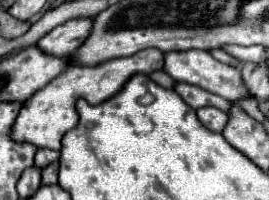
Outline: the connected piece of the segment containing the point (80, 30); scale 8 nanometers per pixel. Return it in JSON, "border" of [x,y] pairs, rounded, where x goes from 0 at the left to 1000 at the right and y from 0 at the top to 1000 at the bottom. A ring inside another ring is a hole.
{"border":[[[268,90],[223,130],[208,130],[201,150],[186,150],[164,190],[141,200],[141,220],[156,230],[164,260],[201,270],[201,280],[253,280],[275,270],[312,200],[327,190],[327,170],[342,160],[342,110],[349,90]]]}

